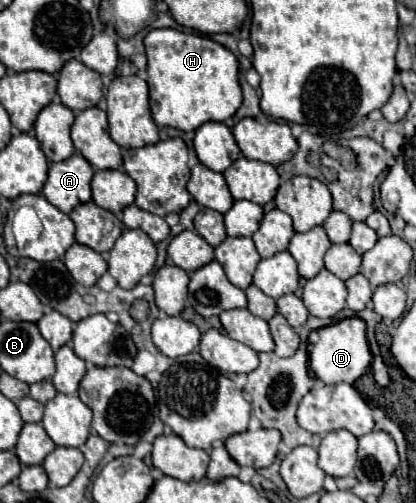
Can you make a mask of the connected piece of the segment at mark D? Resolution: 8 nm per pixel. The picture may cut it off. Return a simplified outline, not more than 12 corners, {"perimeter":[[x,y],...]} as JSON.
{"perimeter":[[360,317],[318,329],[308,363],[324,383],[354,383],[370,365]]}

